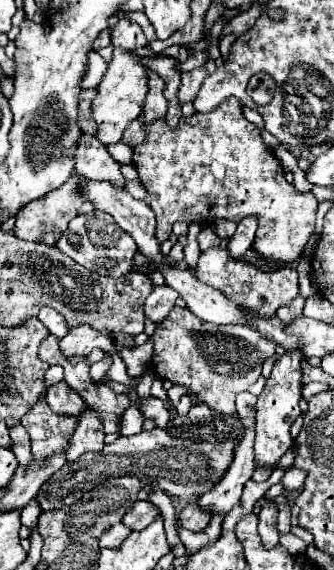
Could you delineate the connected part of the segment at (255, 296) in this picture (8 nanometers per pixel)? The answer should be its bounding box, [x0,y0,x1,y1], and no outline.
[196,247,300,317]

